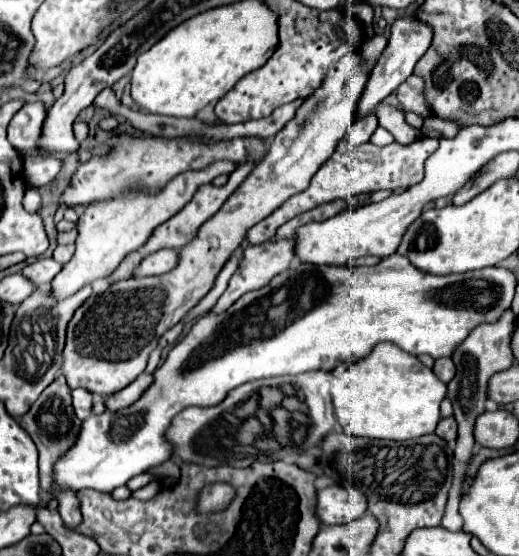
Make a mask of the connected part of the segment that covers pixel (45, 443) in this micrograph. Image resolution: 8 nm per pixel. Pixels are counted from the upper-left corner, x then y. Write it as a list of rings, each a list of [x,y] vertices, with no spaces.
[[[58,376],[40,394],[40,398],[32,404],[28,414],[18,418],[18,424],[32,436],[34,444],[38,446],[38,452],[40,452],[40,488],[50,490],[54,486],[54,482],[52,482],[54,462],[76,442],[76,434],[80,432],[80,424],[82,424],[72,410],[72,398],[70,398],[70,388],[66,384],[66,378]]]

